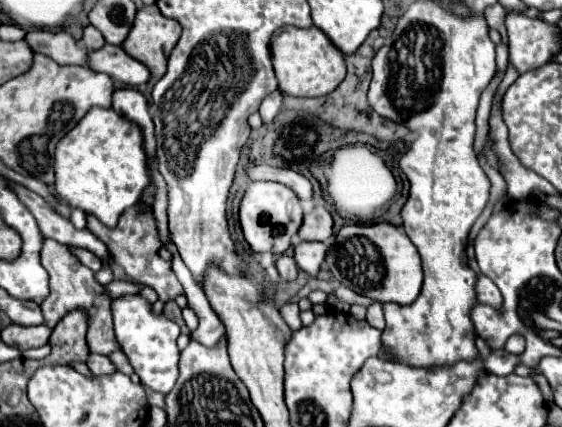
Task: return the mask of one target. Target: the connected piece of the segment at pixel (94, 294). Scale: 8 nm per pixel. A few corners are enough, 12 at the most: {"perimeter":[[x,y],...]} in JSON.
{"perimeter":[[44,239],[50,329],[70,311],[88,317],[88,349],[120,351],[112,297],[66,245]]}

